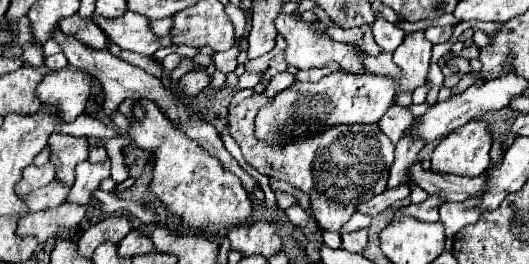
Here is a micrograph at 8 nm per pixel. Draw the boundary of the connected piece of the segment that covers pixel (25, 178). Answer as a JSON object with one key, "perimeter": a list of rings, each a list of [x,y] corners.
{"perimeter":[[[46,163],[42,167],[28,165],[22,171],[22,179],[16,185],[16,193],[18,193],[18,197],[24,197],[24,195],[28,195],[34,189],[52,183],[54,179],[56,179],[56,167],[52,163]]]}

